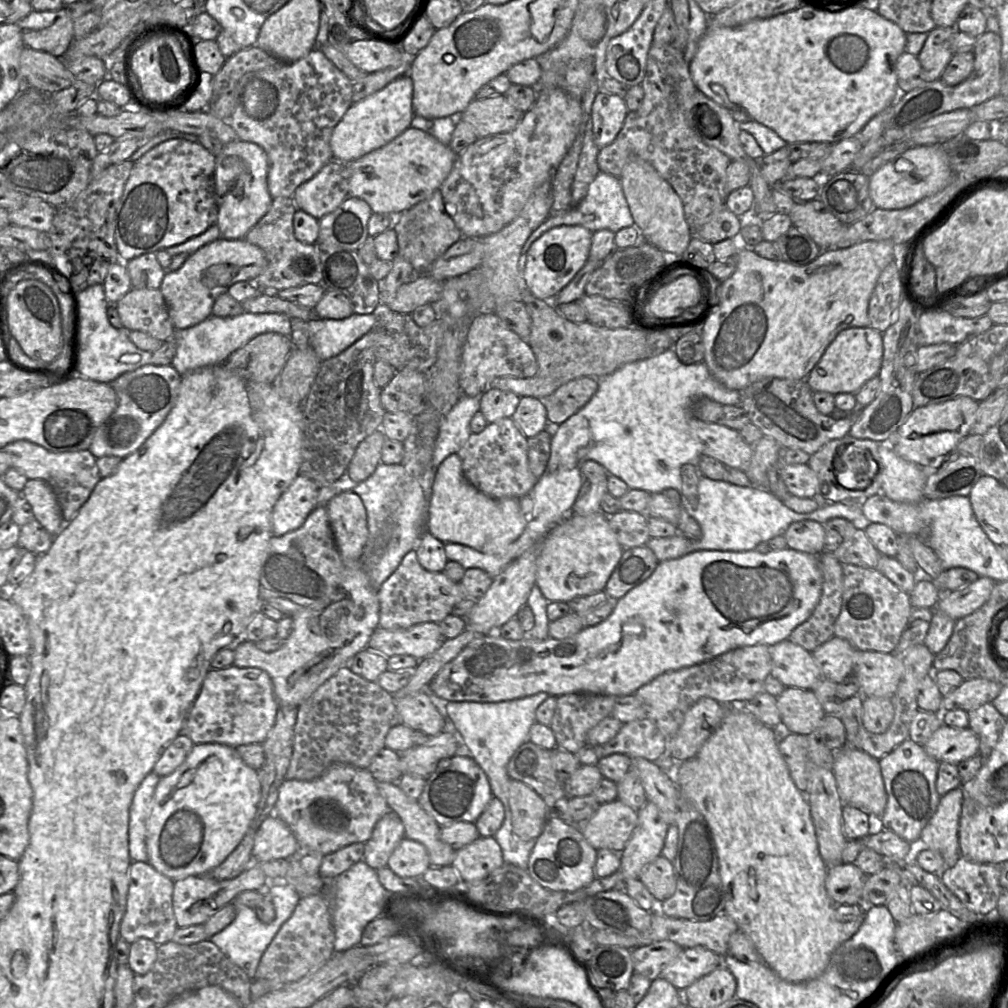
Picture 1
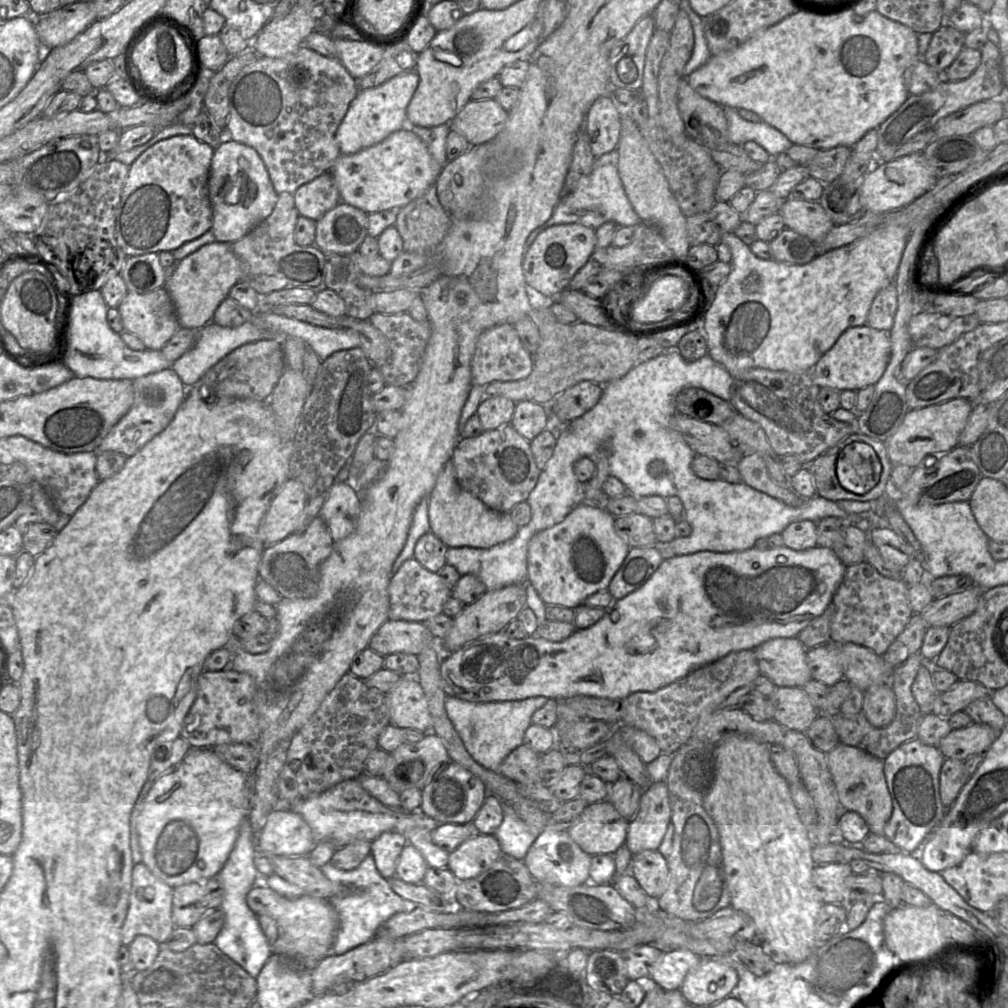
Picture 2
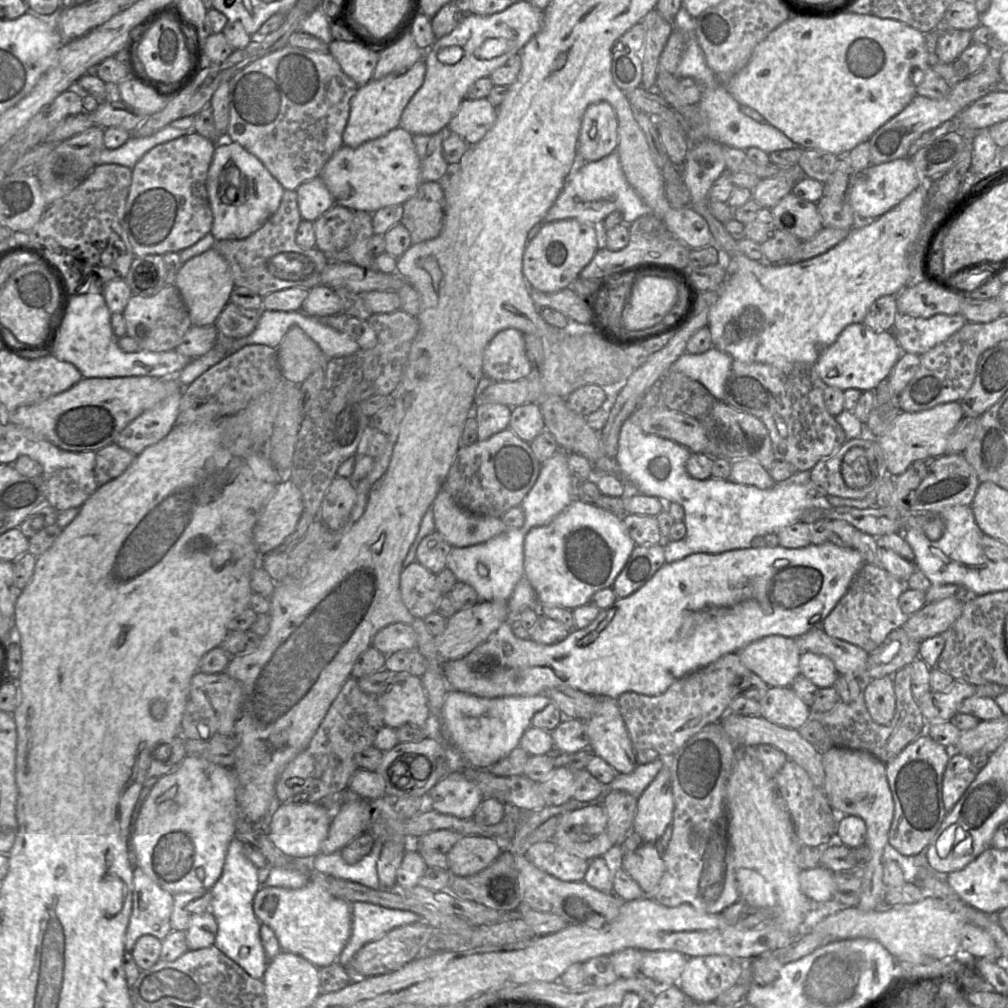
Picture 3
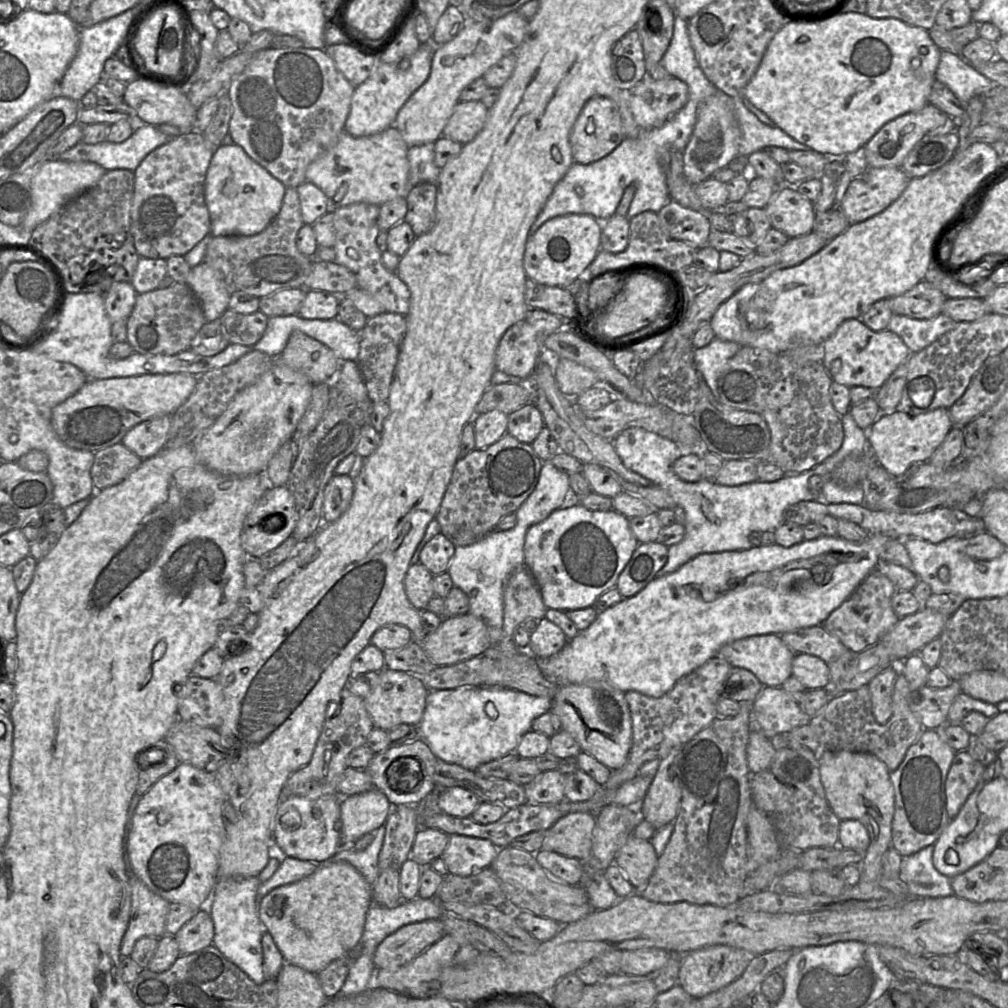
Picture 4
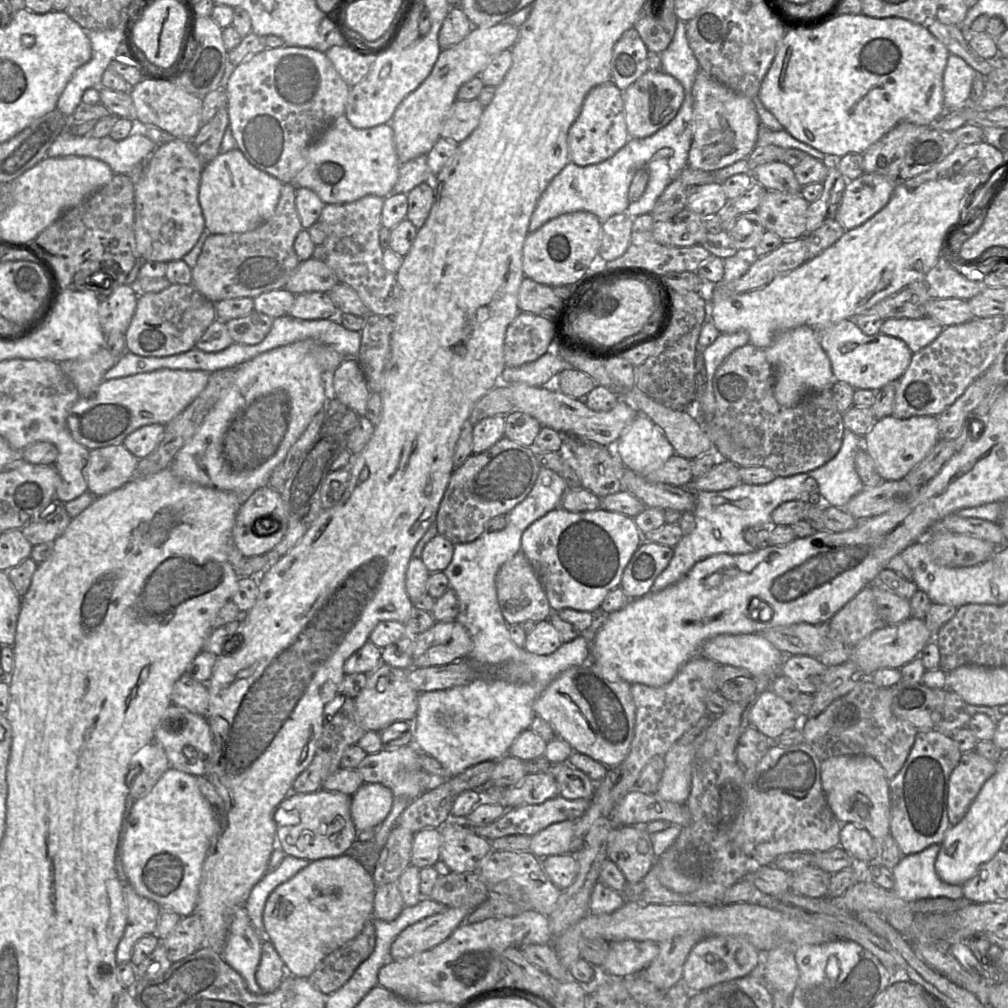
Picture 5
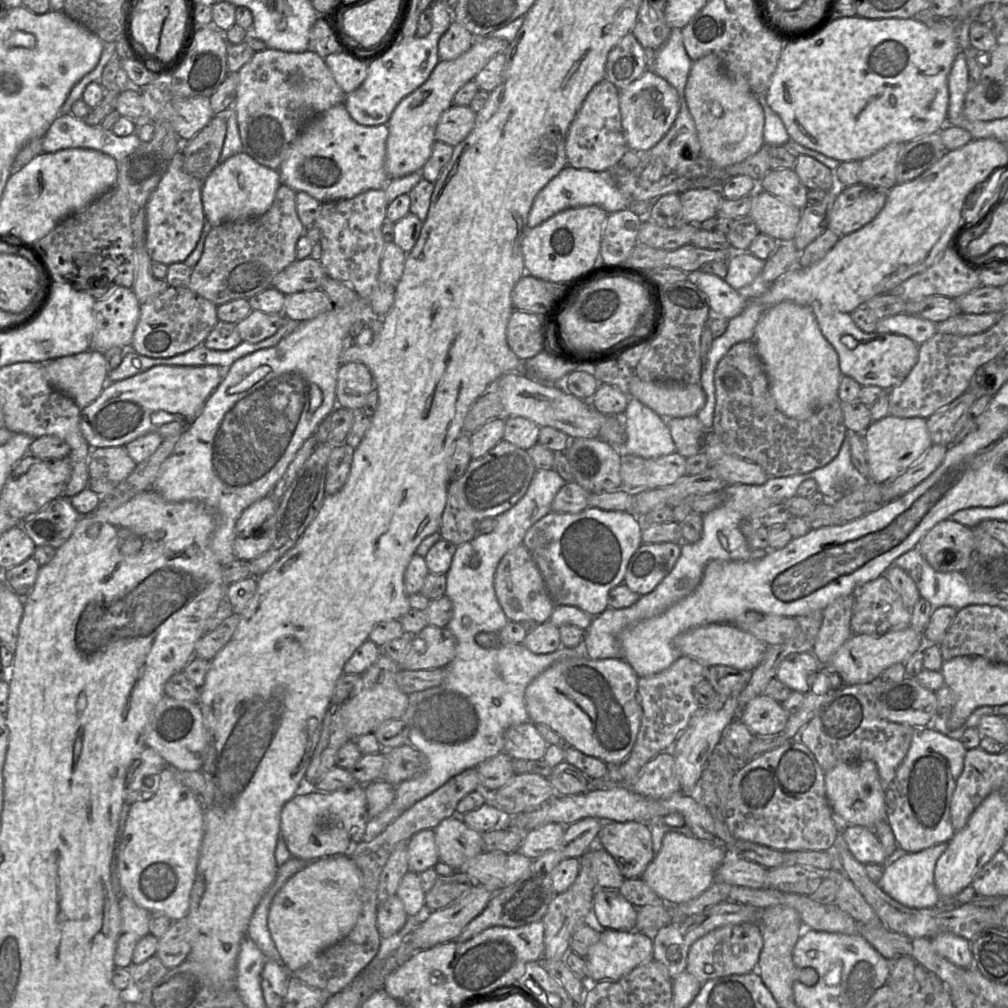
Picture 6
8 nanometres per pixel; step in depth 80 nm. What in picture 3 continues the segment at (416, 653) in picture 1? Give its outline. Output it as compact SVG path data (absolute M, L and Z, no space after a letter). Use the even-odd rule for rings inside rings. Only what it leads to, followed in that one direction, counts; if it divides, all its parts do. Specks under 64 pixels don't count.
M393 623L381 629L373 637L371 646L388 656L402 650L416 649L417 636L410 625Z

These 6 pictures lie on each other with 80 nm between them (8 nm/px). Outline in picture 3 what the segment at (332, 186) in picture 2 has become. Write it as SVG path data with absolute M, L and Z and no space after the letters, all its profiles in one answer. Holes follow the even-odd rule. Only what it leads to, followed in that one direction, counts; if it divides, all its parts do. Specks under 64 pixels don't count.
M320 177L304 182L296 189L296 193L304 220L315 222L335 204L333 195Z

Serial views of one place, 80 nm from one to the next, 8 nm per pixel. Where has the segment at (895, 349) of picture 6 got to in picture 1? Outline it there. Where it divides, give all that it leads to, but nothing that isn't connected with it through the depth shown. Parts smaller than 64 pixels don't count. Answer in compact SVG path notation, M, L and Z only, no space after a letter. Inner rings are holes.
M872 327L844 329L826 348L806 381L813 392L853 393L879 374L883 358L883 333Z

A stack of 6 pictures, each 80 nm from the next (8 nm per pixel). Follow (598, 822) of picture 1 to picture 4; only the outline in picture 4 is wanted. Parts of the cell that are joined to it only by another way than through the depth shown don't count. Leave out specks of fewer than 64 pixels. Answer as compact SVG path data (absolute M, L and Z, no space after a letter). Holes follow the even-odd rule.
M573 812L546 830L541 849L586 860L592 850L596 813Z

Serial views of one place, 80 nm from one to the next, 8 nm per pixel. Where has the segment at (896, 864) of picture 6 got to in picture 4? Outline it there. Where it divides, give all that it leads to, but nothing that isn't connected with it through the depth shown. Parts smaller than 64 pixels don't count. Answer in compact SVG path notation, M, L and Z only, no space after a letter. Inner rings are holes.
M934 846L902 856L899 878L908 886L911 897L946 897L954 895L950 878L944 876L933 865Z

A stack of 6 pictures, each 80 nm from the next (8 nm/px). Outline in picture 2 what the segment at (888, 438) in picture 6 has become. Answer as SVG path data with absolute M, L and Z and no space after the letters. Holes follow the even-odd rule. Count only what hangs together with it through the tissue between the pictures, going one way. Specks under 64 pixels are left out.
M955 398L924 408L910 409L894 435L884 443L888 458L893 466L905 465L910 468L920 466L926 457L938 458L956 446L964 430L973 405L970 400Z

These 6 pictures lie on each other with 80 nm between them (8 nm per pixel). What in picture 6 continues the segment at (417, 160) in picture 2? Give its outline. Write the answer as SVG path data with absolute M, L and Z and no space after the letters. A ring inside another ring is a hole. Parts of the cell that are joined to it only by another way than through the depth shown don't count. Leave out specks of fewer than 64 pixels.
M343 102L337 104L304 125L278 169L282 183L296 192L307 192L321 203L349 199L371 189L384 189L390 180L385 171L388 135L387 124L375 126L358 124Z

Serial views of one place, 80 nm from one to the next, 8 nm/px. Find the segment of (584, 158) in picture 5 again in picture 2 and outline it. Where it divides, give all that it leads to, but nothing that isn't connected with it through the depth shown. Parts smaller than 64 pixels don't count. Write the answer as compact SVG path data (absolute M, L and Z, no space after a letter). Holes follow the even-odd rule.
M610 96L599 97L587 112L587 131L595 157L616 149L621 133L619 111Z

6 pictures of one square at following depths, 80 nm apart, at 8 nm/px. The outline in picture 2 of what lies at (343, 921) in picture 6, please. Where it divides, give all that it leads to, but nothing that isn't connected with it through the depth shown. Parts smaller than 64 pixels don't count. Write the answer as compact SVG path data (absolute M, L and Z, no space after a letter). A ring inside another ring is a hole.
M254 886L248 892L246 901L257 916L268 915L276 921L278 936L288 936L292 939L297 953L307 962L306 969L313 969L319 961L330 954L339 921L334 908L327 899L307 894L289 899L268 887Z

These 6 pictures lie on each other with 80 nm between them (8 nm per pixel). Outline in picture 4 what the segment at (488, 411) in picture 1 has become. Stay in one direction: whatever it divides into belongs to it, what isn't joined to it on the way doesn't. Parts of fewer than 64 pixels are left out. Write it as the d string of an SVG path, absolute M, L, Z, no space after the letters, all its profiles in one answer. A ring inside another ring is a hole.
M492 410L473 418L475 431L475 449L488 448L500 440L508 427L508 415L500 410Z

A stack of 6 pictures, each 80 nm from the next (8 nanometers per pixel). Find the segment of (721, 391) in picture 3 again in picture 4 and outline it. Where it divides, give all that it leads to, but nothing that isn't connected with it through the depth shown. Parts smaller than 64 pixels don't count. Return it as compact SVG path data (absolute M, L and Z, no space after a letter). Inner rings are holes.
M714 340L706 347L694 349L694 363L698 374L706 382L716 400L720 401L718 378L727 362L742 348L736 342Z

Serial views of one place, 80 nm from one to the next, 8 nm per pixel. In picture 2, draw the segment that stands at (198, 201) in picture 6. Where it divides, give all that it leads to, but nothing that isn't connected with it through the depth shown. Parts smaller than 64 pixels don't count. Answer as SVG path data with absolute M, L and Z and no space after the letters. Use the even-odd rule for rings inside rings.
M193 134L163 139L130 166L116 210L115 238L127 257L174 251L213 226L209 177L214 151Z

